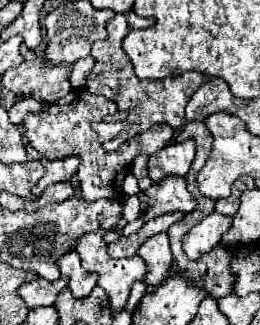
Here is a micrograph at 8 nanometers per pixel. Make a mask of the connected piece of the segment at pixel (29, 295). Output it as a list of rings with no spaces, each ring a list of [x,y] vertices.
[[[37,278],[33,282],[27,282],[19,288],[19,296],[25,300],[25,304],[29,308],[37,308],[37,306],[51,306],[57,298],[61,286],[57,286],[55,282],[49,282],[45,278]]]

